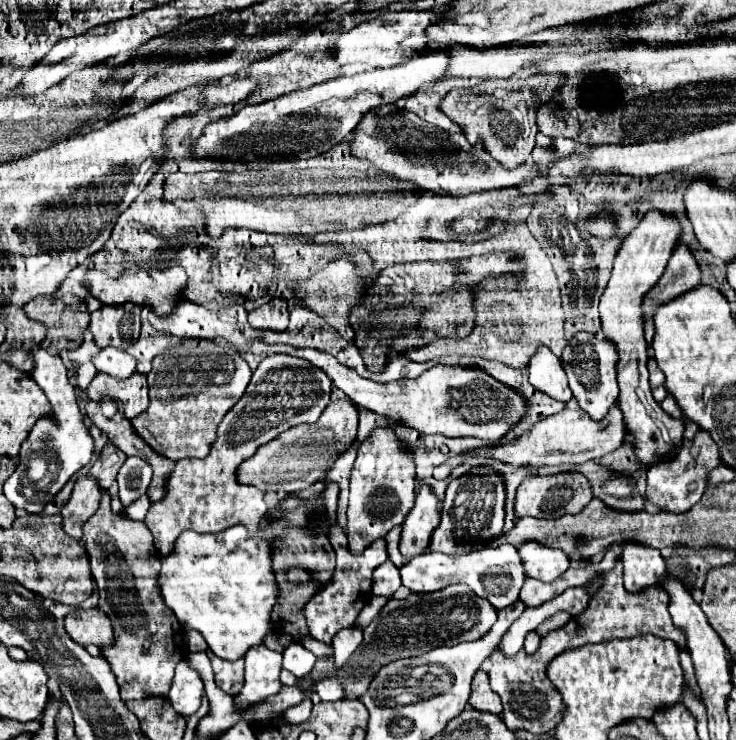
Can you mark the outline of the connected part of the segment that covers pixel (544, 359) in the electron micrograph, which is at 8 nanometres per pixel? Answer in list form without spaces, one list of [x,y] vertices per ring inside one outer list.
[[[539,348],[529,364],[529,382],[535,390],[559,400],[571,400],[571,388],[567,384],[567,376],[563,364],[557,356],[549,352],[549,348]]]

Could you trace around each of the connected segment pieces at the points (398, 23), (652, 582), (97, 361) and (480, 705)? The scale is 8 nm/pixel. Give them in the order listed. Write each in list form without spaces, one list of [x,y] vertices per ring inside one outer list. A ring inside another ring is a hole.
[[[429,8],[425,12],[403,10],[403,12],[389,12],[383,14],[383,18],[375,18],[371,22],[361,22],[349,32],[337,34],[337,52],[331,54],[331,58],[337,64],[371,64],[373,68],[395,68],[403,62],[407,62],[413,52],[423,52],[427,48],[427,36],[425,28],[429,24],[435,24],[441,20],[441,12],[435,8]],[[425,36],[425,44],[423,44]]]
[[[625,542],[621,562],[625,566],[625,590],[629,592],[661,586],[661,576],[667,576],[665,560],[655,548]]]
[[[103,348],[93,358],[93,364],[99,372],[105,372],[113,378],[129,378],[137,370],[137,360],[117,348]]]
[[[477,672],[471,684],[471,698],[469,698],[471,708],[479,710],[479,712],[489,712],[489,714],[501,714],[503,706],[501,706],[501,698],[491,690],[489,686],[489,678],[485,672]]]

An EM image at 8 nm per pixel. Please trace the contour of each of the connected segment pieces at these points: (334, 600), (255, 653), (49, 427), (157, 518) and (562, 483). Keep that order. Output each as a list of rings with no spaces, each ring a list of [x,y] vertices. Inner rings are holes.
[[[377,540],[373,542],[363,554],[359,556],[351,556],[351,570],[341,570],[337,568],[333,574],[333,580],[323,586],[305,606],[305,618],[307,618],[307,626],[311,630],[311,636],[319,642],[329,644],[333,640],[333,636],[341,630],[341,628],[349,628],[355,624],[357,614],[361,612],[365,600],[371,594],[371,574],[373,570],[387,560],[387,548],[385,548],[385,540]]]
[[[255,646],[245,656],[245,686],[235,696],[235,706],[245,710],[261,698],[267,698],[281,690],[281,652],[273,652],[267,646]]]
[[[51,402],[51,406],[57,414],[59,424],[53,424],[51,420],[41,420],[39,424],[35,424],[29,438],[21,446],[15,474],[5,482],[5,496],[15,508],[23,508],[29,514],[41,514],[45,508],[43,504],[53,500],[53,496],[71,480],[71,476],[89,464],[93,454],[93,438],[83,424],[77,404]],[[33,464],[41,466],[33,468]]]
[[[235,406],[235,412],[229,410],[219,424],[217,442],[211,446],[211,452],[205,460],[179,460],[175,464],[175,470],[167,482],[167,496],[161,502],[151,504],[145,518],[145,524],[155,540],[155,548],[161,556],[173,550],[173,544],[183,530],[221,532],[225,528],[243,524],[249,528],[249,532],[257,532],[259,522],[267,512],[267,506],[263,502],[265,492],[255,486],[243,486],[235,480],[239,464],[251,458],[255,450],[267,440],[259,438],[259,428],[263,424],[257,414],[259,412],[253,410],[237,410]]]
[[[565,472],[557,476],[529,476],[521,482],[515,496],[515,514],[519,518],[559,518],[563,514],[577,514],[593,498],[587,478],[579,472]]]

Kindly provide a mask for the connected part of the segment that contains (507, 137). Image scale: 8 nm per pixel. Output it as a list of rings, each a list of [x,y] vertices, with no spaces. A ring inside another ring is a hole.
[[[493,80],[489,84],[493,84],[495,90],[491,94],[483,92],[483,96],[479,94],[459,96],[457,92],[449,92],[439,102],[439,110],[447,114],[455,124],[459,124],[463,134],[475,132],[475,138],[481,138],[485,150],[495,160],[499,160],[505,168],[515,168],[529,158],[535,146],[535,136],[539,132],[535,114],[537,114],[537,108],[545,104],[545,96],[531,82]],[[471,118],[479,118],[479,120],[471,120]]]

